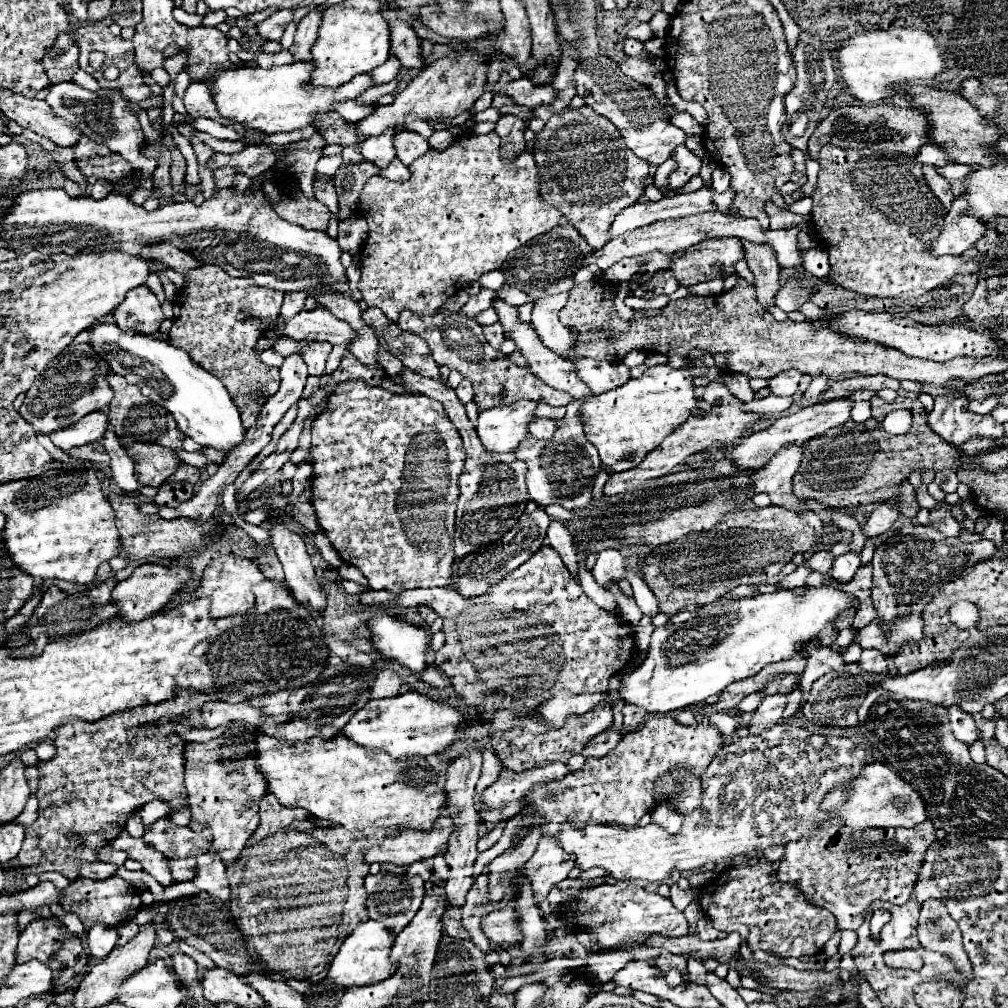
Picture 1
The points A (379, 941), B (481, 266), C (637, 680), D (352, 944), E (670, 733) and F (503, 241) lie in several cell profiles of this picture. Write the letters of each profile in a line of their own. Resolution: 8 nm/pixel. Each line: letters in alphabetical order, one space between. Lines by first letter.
A D
B F
C
E

